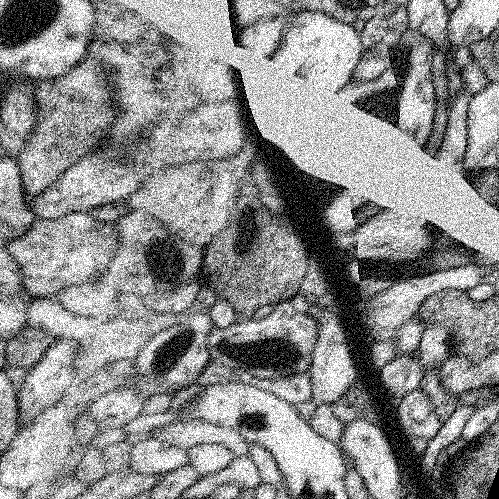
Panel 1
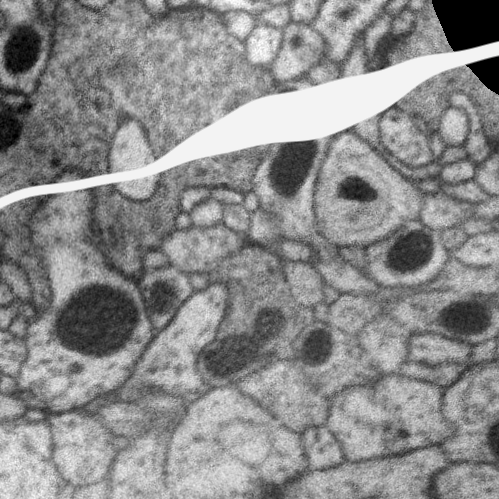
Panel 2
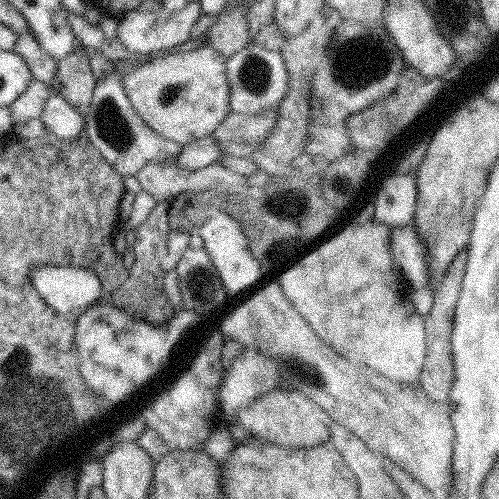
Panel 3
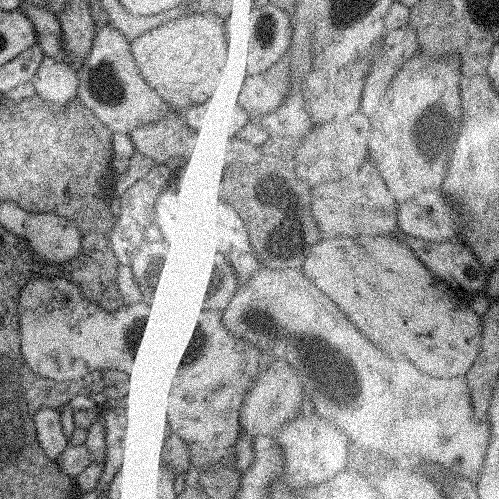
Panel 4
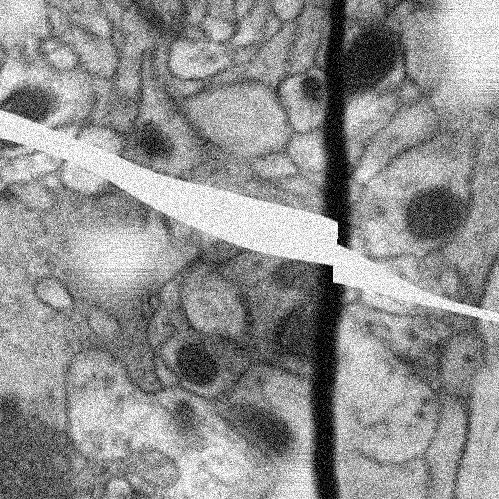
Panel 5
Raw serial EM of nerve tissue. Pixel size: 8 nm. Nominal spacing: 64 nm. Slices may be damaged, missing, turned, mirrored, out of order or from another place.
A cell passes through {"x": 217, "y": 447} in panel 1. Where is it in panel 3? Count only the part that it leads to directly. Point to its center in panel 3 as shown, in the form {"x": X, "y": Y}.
{"x": 142, "y": 33}

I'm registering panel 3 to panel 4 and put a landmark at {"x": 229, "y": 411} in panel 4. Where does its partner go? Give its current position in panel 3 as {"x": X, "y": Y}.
{"x": 196, "y": 399}

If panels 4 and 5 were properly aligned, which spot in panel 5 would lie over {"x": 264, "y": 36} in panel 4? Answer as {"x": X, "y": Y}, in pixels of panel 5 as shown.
{"x": 312, "y": 99}

